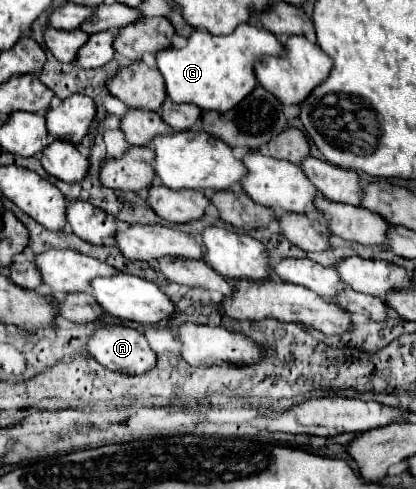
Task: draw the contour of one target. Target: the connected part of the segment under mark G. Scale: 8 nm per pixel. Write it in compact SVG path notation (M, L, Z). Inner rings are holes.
M240 24L232 34L212 36L208 32L194 30L188 36L184 48L166 48L156 52L156 66L164 78L166 94L174 102L196 104L200 110L226 112L246 98L256 86L254 64L264 54L282 54L282 42L256 24Z

